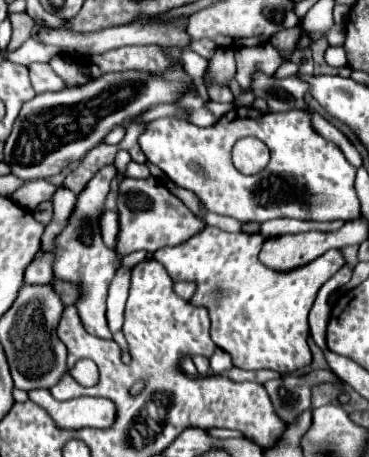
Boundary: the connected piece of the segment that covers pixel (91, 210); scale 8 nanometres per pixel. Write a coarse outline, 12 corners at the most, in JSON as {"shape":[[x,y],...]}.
{"shape":[[116,166],[80,192],[56,238],[54,276],[78,282],[84,328],[112,340],[106,292],[118,270],[98,216]]}

